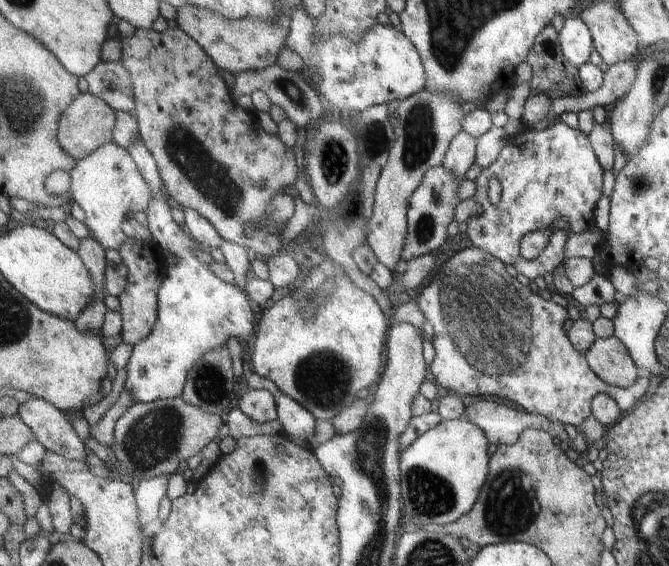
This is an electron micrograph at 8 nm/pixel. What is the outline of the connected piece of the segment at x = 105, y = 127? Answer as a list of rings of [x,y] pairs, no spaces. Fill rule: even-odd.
[[[88,92],[76,98],[72,106],[64,112],[64,117],[60,118],[60,143],[80,161],[92,156],[104,144],[115,142],[116,126],[118,126],[118,116],[116,116],[115,108],[112,108],[106,100]]]

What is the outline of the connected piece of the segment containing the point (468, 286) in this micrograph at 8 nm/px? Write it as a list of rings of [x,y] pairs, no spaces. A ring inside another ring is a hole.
[[[475,246],[456,253],[443,265],[436,264],[434,274],[426,280],[425,289],[417,300],[420,310],[436,330],[433,344],[437,357],[431,364],[432,373],[443,387],[461,395],[501,396],[522,406],[528,413],[573,425],[580,433],[579,439],[574,441],[574,448],[580,454],[589,452],[592,445],[584,434],[584,422],[594,415],[594,398],[601,393],[608,394],[622,413],[628,413],[646,394],[650,380],[641,375],[632,386],[622,389],[604,383],[590,366],[586,353],[572,344],[566,330],[566,322],[571,322],[567,308],[524,286],[508,272],[506,265],[500,258]]]

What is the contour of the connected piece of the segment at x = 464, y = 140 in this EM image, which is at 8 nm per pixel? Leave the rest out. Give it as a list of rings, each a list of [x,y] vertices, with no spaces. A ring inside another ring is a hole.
[[[460,132],[446,152],[446,160],[442,166],[454,172],[459,179],[464,179],[470,168],[476,164],[476,148],[478,148],[478,138],[470,136],[468,132]]]

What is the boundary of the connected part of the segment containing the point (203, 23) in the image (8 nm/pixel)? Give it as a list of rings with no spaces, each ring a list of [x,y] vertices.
[[[184,6],[179,10],[179,28],[187,31],[210,54],[224,73],[235,76],[248,70],[260,70],[278,64],[278,56],[288,40],[288,26],[282,22],[264,22],[258,18],[231,20],[218,12],[204,10],[198,6]]]

